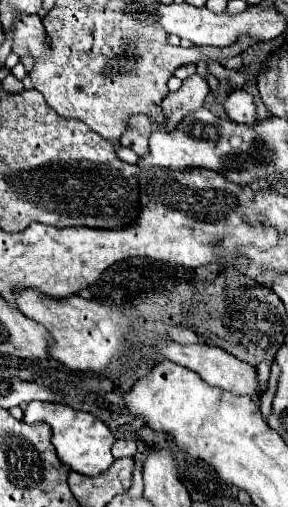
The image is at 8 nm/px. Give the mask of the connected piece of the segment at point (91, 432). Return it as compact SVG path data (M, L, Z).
M33 401L27 405L23 421L25 423L43 421L43 423L51 425L51 429L53 429L51 443L57 449L57 457L71 471L77 471L81 475L99 475L101 471L105 471L105 467L111 467L111 463L115 461L111 455L111 447L115 443L115 437L113 437L111 429L101 419L93 417L91 413L75 411L69 405L61 405L61 403Z

